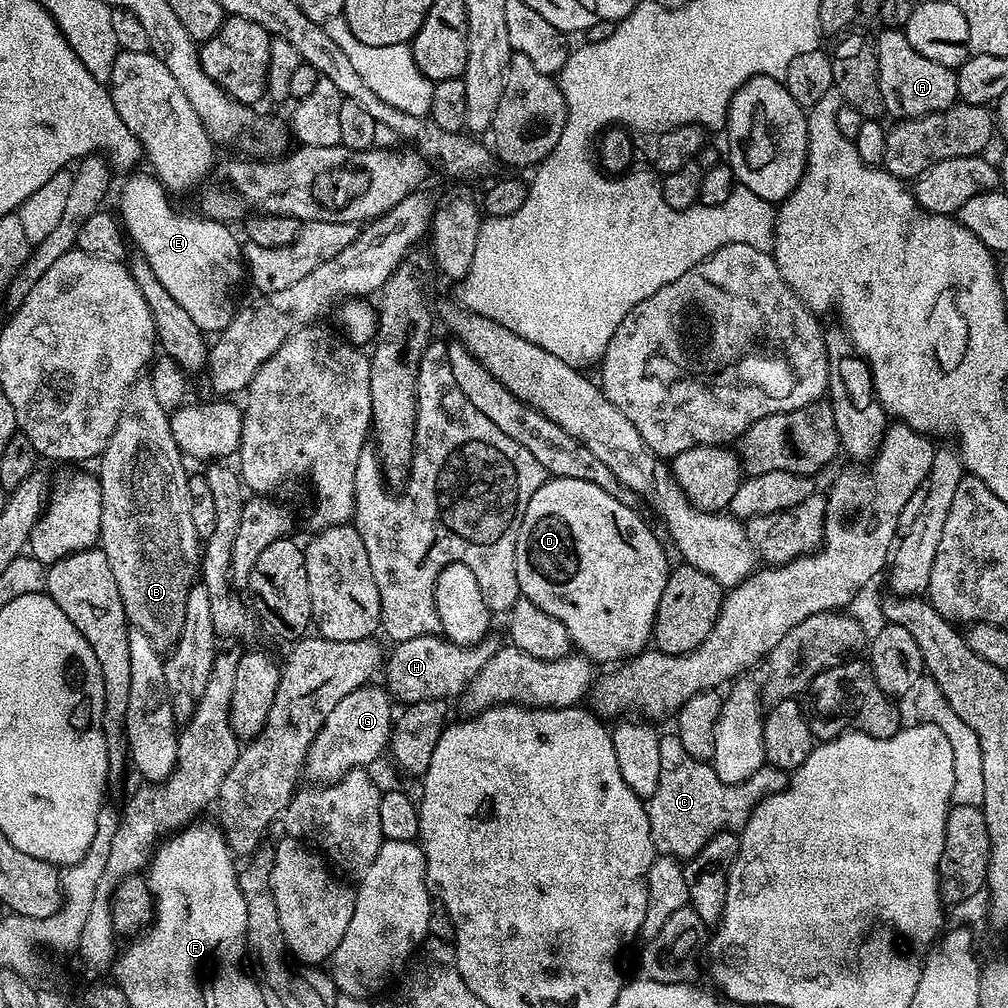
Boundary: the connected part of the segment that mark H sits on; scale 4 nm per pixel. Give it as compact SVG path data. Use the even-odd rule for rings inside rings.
M440 634L399 641L393 647L396 649L393 652L389 651L386 656L386 687L397 701L404 700L405 705L423 700L448 700L459 697L468 687L468 683L476 677L478 670L482 670L482 666L490 662L497 647L497 641L492 641L492 638L466 645L445 640Z

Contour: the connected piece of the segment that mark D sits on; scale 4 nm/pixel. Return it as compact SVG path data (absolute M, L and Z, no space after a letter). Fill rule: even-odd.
M553 476L545 479L544 485L537 490L534 498L530 498L530 502L526 506L526 514L522 518L522 526L518 530L516 565L518 566L518 586L521 597L534 602L534 606L538 606L538 610L546 610L546 614L550 614L552 618L558 618L558 622L562 622L562 626L566 626L573 645L597 665L604 664L607 660L627 661L649 647L658 602L662 602L662 590L666 590L670 571L668 556L664 553L659 538L652 533L651 526L639 516L640 514L637 509L626 506L622 502L618 502L618 498L606 494L606 490L602 490L602 486L594 486L594 482L582 482L578 478Z

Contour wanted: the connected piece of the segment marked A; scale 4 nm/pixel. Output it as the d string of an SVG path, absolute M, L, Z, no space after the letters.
M884 30L880 37L875 37L876 57L878 58L878 82L884 99L884 111L896 118L907 118L909 116L925 116L931 112L941 112L949 108L958 100L958 82L956 72L951 68L942 66L938 62L930 62L930 58L922 58L914 46L905 38L903 31Z

